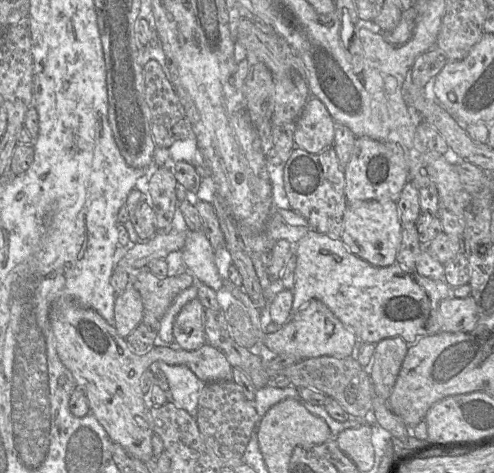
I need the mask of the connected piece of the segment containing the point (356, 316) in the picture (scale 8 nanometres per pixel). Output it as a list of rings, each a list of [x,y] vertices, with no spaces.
[[[310,229],[297,243],[296,249],[295,249],[295,255],[296,255],[296,269],[295,269],[295,282],[294,282],[294,286],[293,286],[293,303],[292,303],[292,309],[291,309],[291,315],[295,314],[302,306],[304,306],[307,302],[309,302],[312,299],[318,299],[320,301],[322,301],[333,313],[334,315],[345,325],[347,326],[349,329],[351,329],[355,336],[357,337],[357,339],[360,339],[361,341],[363,341],[364,343],[373,343],[376,344],[379,341],[381,341],[382,339],[385,338],[389,338],[389,337],[400,337],[402,338],[406,343],[415,343],[418,340],[420,340],[421,338],[425,337],[425,336],[429,336],[432,334],[435,334],[437,332],[439,332],[439,325],[437,323],[437,310],[438,310],[438,306],[440,304],[441,301],[449,298],[449,297],[454,297],[453,296],[453,287],[449,286],[444,280],[432,280],[426,277],[423,277],[421,275],[419,275],[416,271],[416,265],[415,265],[415,270],[403,270],[399,264],[397,262],[395,262],[394,264],[390,265],[390,266],[386,266],[386,267],[377,267],[374,265],[371,265],[370,263],[366,262],[365,260],[361,259],[360,257],[358,257],[357,255],[351,253],[348,248],[344,245],[344,243],[341,241],[340,238],[332,238],[328,235],[325,234],[321,234],[313,229]]]

